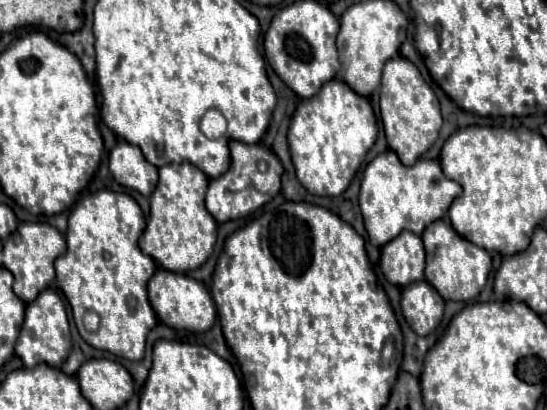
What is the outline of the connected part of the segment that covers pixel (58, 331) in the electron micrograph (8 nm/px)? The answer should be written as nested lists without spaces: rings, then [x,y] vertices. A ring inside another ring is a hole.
[[[44,289],[32,301],[32,307],[30,303],[26,305],[26,319],[24,319],[20,337],[16,341],[16,355],[24,361],[26,367],[32,367],[38,363],[60,367],[62,361],[68,357],[70,347],[72,347],[72,341],[70,341],[70,325],[68,325],[66,307],[56,291]]]

